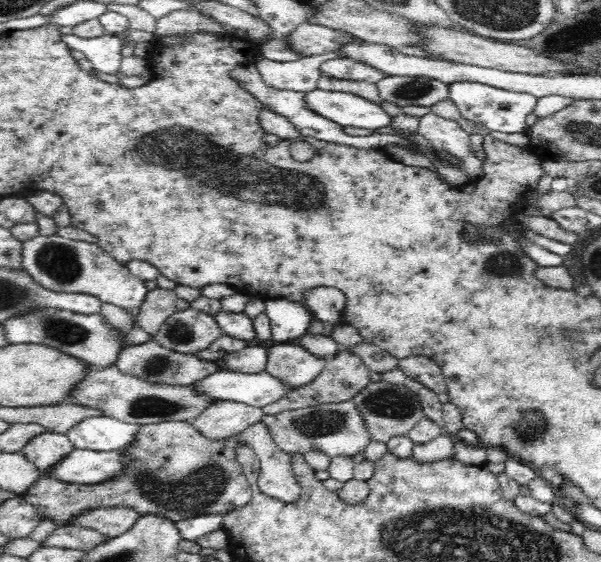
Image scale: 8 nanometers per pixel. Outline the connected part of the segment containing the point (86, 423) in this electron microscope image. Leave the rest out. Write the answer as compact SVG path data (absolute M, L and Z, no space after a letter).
M88 417L66 431L75 449L122 451L134 443L138 424L126 423L112 417Z

